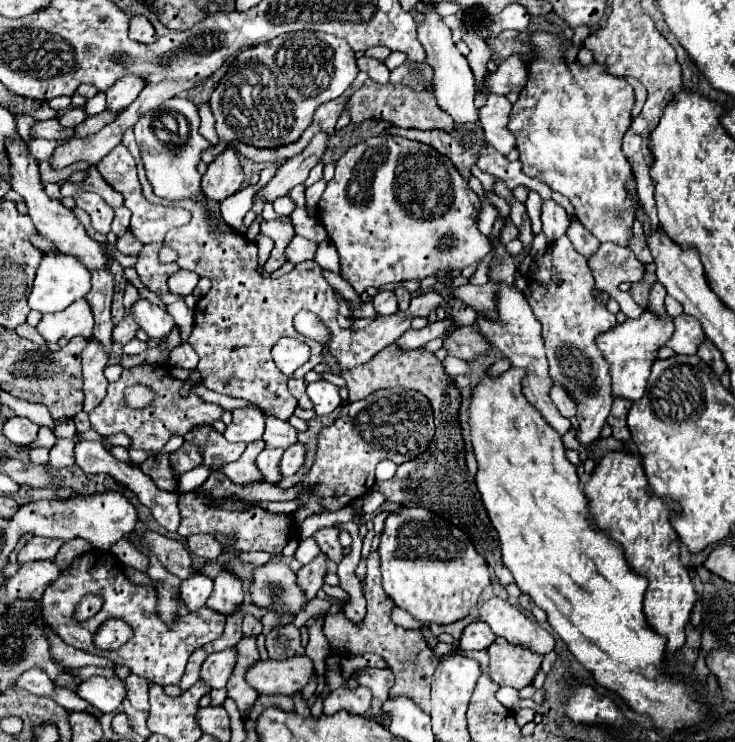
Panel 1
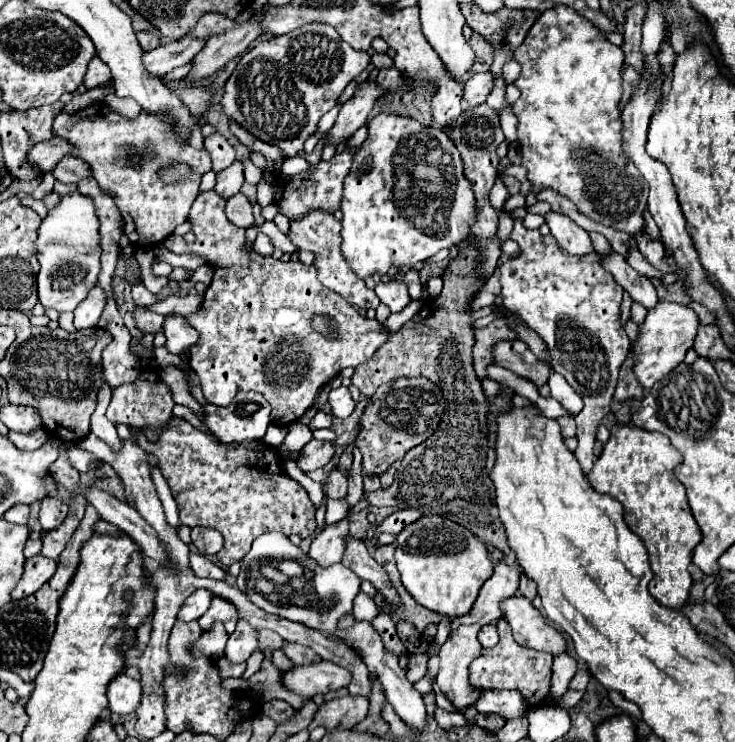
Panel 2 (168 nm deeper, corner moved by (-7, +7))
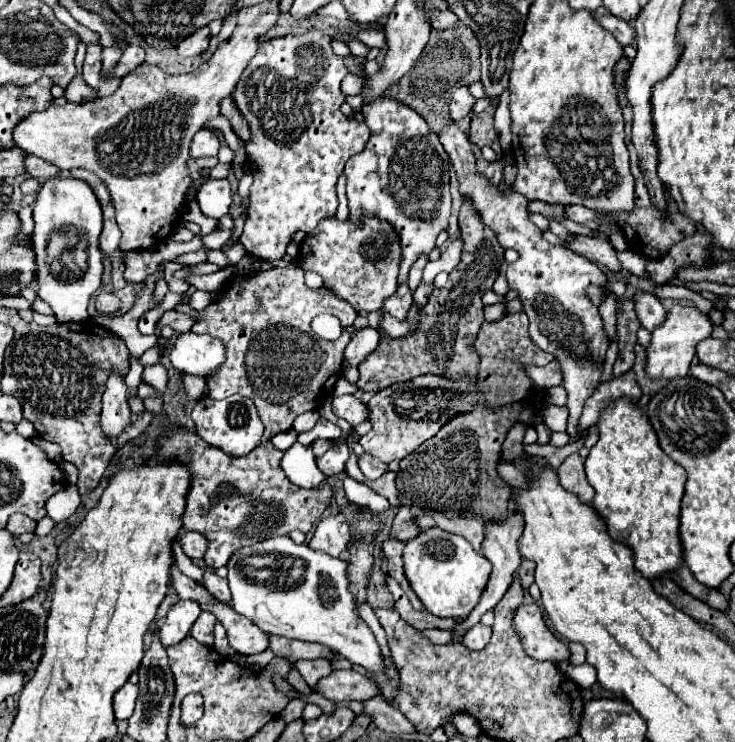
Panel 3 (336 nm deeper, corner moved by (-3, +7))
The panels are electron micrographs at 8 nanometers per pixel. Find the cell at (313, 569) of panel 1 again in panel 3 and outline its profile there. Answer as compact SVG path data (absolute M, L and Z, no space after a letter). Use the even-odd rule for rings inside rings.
M337 513L319 521L313 539L309 541L309 547L323 551L331 557L341 557L343 551L347 549L349 539L351 539L349 523L343 513Z

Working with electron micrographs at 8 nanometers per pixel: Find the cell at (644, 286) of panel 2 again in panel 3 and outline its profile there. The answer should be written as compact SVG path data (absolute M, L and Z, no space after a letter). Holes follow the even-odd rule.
M639 291L633 297L633 301L635 301L635 313L637 313L641 325L647 331L653 331L659 325L659 321L663 321L663 315L667 311L659 303L659 299L653 293L647 293L647 291Z

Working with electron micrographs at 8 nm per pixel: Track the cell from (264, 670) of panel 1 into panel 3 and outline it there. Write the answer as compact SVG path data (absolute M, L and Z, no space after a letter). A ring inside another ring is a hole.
M333 669L327 677L319 679L313 691L331 701L347 701L347 699L365 701L373 695L379 695L379 687L371 679L367 679L357 671L345 671L345 669Z

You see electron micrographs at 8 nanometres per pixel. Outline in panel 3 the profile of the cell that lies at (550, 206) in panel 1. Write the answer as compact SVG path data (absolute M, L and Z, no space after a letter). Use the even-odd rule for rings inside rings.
M575 235L571 241L565 241L561 245L565 249L571 249L571 251L575 251L575 253L591 259L593 263L609 267L611 271L619 271L621 269L619 261L615 257L615 249L607 241L599 241L599 239L585 237L585 235Z

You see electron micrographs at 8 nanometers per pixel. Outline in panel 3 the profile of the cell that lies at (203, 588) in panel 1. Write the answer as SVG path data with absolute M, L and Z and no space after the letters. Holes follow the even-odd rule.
M177 601L171 611L165 617L165 623L159 627L159 637L163 647L179 643L183 637L189 635L191 625L197 621L201 615L201 607L197 601Z

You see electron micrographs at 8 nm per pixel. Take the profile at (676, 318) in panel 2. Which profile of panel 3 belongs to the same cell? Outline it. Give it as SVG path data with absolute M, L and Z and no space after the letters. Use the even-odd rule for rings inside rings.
M675 305L665 321L653 329L653 339L649 347L645 349L645 373L651 379L675 379L679 375L689 373L689 363L695 357L695 345L711 335L711 321L707 315L703 315L695 305Z

